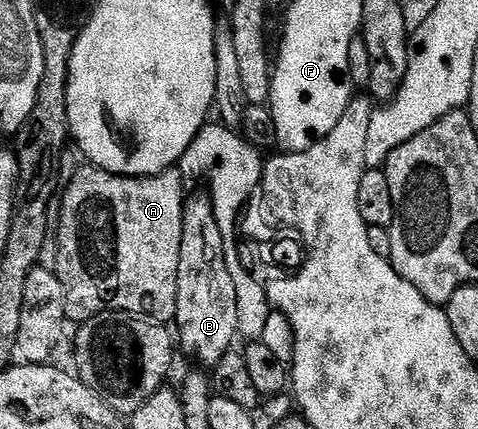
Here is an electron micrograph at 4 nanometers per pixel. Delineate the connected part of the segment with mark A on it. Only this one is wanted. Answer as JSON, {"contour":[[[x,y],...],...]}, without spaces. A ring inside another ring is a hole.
{"contour":[[[83,166],[75,169],[74,175],[71,180],[67,181],[66,187],[68,188],[64,192],[64,205],[59,205],[58,216],[60,212],[60,249],[56,252],[56,264],[54,263],[54,271],[58,279],[62,282],[62,290],[66,290],[66,314],[69,321],[83,322],[94,318],[98,314],[103,312],[131,312],[133,316],[143,316],[145,318],[151,318],[157,322],[172,322],[176,319],[176,307],[178,306],[178,262],[180,261],[180,255],[182,254],[182,226],[184,225],[184,206],[186,203],[186,195],[184,196],[184,180],[176,173],[176,170],[169,170],[166,172],[159,172],[157,176],[116,176],[112,172],[107,172],[101,168],[95,166]]]}

